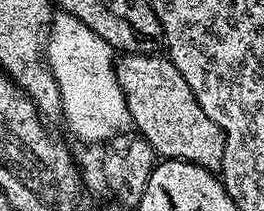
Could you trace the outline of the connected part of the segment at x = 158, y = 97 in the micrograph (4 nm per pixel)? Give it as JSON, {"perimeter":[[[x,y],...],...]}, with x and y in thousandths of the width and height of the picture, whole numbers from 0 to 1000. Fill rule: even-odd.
{"perimeter":[[[477,251],[443,284],[439,370],[485,474],[485,521],[500,550],[500,592],[527,645],[549,649],[580,716],[621,754],[716,763],[769,801],[830,810],[848,730],[848,621],[750,507],[750,469],[735,469],[735,431],[720,431],[720,393],[689,374],[674,318],[640,289],[633,265],[591,251]]]}

